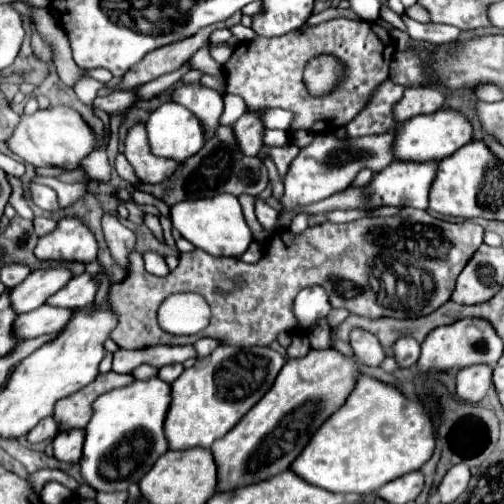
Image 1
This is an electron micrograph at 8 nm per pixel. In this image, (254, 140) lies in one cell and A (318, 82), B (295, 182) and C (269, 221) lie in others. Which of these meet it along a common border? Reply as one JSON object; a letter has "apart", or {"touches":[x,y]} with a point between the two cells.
{"A":"apart","B":"apart","C":"apart"}

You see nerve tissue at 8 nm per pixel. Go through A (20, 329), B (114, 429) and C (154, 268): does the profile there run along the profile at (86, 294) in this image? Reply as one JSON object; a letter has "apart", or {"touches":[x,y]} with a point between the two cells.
{"A":{"touches":[58,307]},"B":"apart","C":"apart"}

